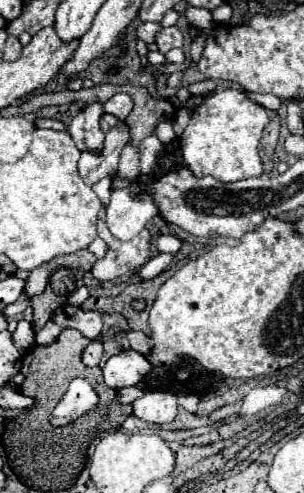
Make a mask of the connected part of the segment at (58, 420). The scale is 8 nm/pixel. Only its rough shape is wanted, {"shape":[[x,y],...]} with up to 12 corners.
{"shape":[[73,380],[49,416],[53,426],[81,418],[99,402],[87,380]]}

